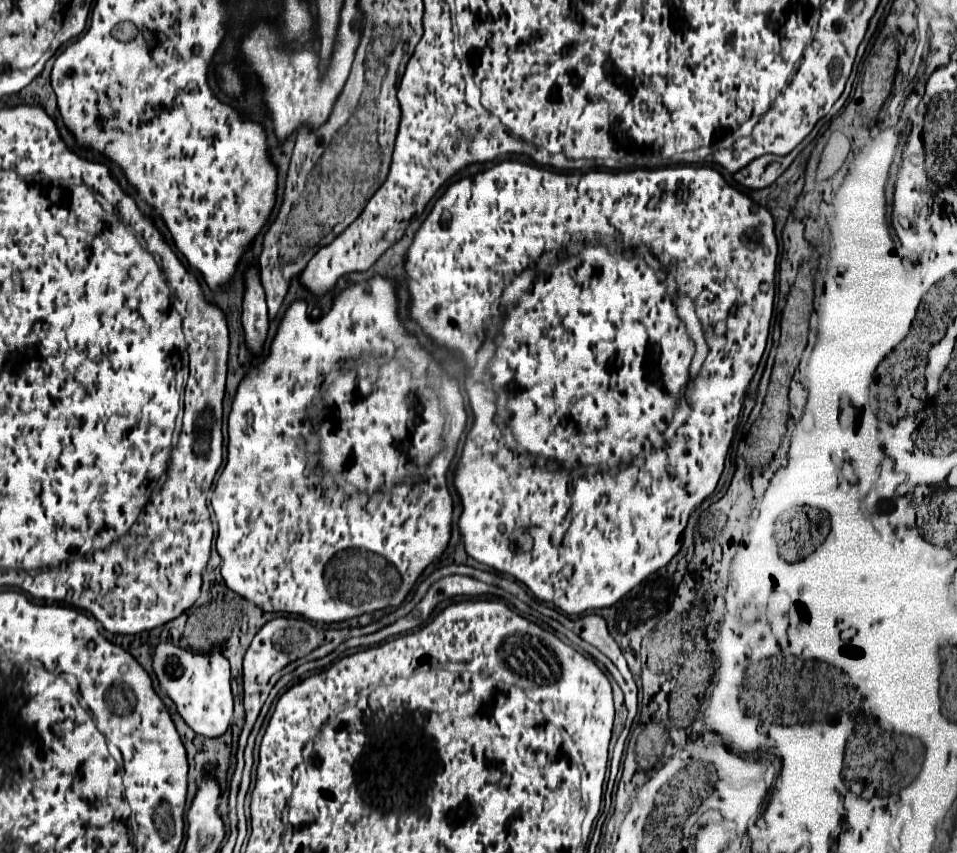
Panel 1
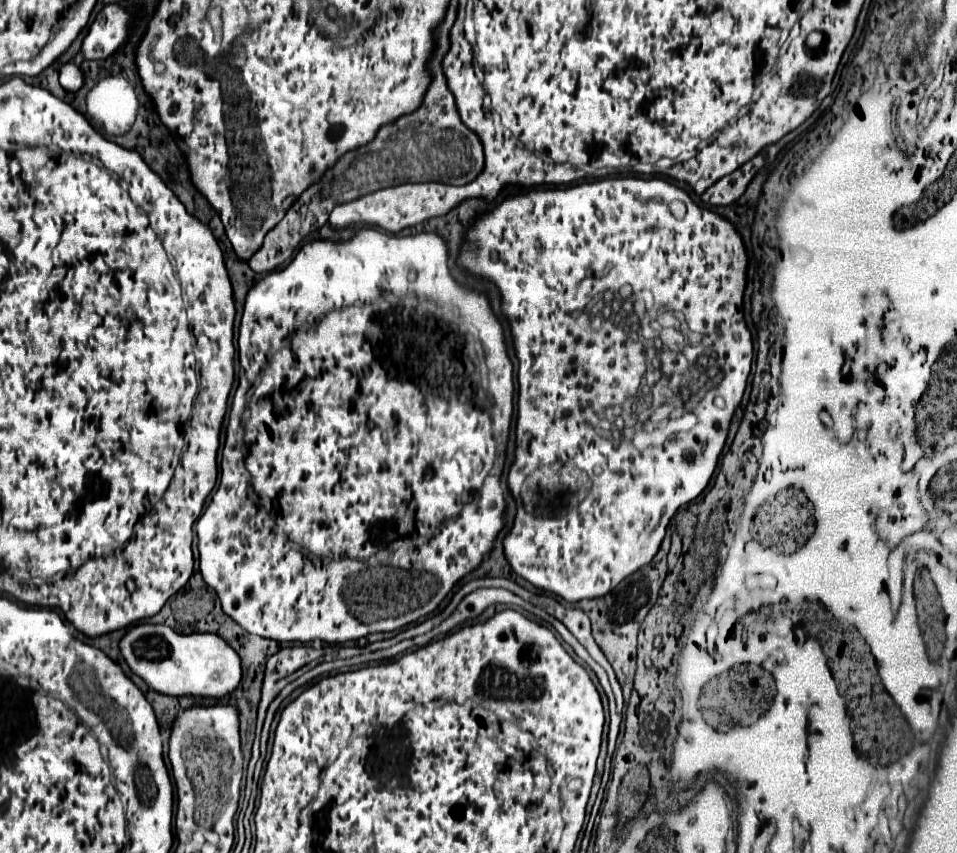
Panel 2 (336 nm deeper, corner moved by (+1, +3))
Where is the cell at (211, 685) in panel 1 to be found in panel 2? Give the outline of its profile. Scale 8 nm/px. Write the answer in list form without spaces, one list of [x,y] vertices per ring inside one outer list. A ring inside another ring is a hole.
[[[137,624],[119,644],[131,672],[141,676],[155,692],[167,696],[223,698],[241,682],[239,654],[217,634],[177,634],[163,624]]]

